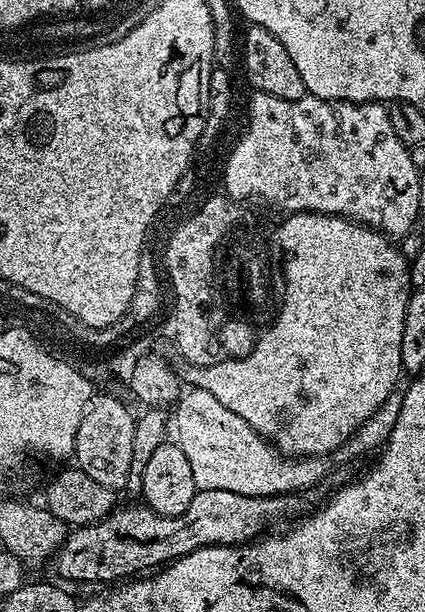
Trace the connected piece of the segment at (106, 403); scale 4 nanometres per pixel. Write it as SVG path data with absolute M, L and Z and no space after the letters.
M93 395L81 416L76 434L74 451L75 467L80 468L94 482L113 490L120 490L128 483L130 462L134 458L134 430L136 416L120 400L112 396Z

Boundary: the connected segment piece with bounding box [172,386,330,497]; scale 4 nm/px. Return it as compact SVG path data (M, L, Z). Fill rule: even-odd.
M199 386L193 389L177 400L172 422L174 428L176 424L176 443L189 459L197 491L225 490L247 497L292 494L312 487L327 474L327 457L285 457L209 391Z

